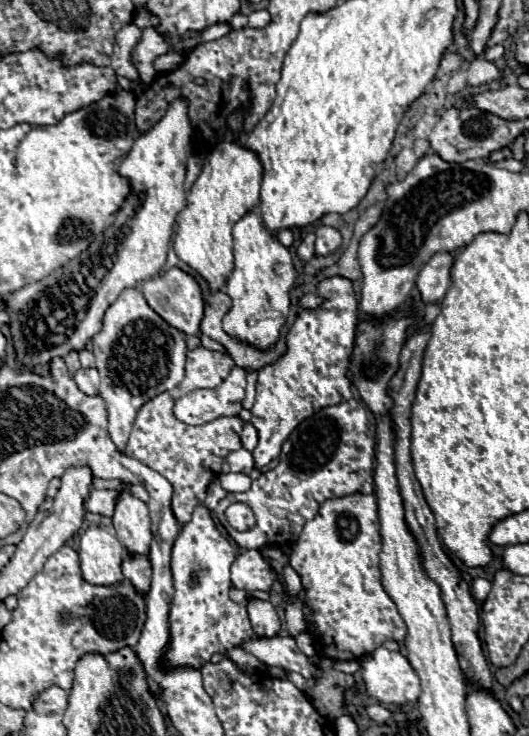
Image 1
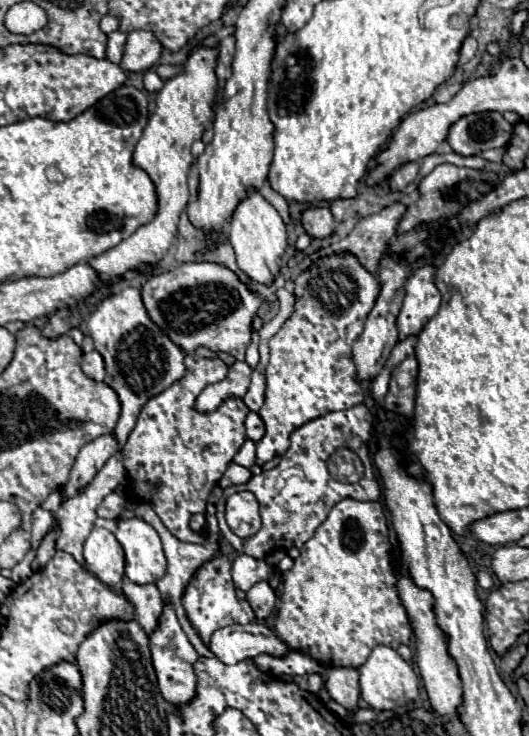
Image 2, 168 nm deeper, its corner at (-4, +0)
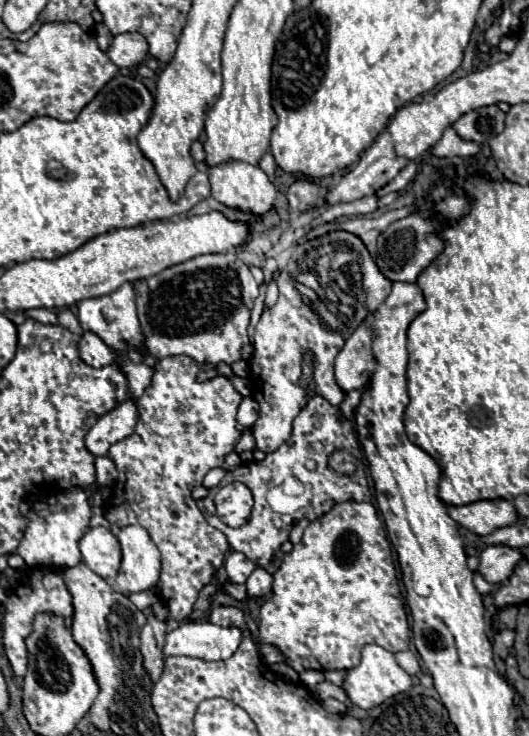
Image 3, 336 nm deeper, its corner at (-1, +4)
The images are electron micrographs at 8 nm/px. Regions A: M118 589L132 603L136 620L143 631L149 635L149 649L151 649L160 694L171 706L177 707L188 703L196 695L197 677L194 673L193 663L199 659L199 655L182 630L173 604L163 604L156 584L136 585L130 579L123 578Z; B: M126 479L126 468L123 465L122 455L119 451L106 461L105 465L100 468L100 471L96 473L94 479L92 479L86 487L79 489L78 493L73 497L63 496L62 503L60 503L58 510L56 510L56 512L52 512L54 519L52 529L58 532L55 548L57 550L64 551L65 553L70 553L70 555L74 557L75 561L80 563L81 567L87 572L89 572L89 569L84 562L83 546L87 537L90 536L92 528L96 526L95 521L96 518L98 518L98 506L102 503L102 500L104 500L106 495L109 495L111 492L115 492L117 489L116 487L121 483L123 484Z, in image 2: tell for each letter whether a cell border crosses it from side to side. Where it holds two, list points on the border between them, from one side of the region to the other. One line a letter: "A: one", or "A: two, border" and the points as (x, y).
A: two, border (163, 604), (157, 627), (151, 635)
B: one

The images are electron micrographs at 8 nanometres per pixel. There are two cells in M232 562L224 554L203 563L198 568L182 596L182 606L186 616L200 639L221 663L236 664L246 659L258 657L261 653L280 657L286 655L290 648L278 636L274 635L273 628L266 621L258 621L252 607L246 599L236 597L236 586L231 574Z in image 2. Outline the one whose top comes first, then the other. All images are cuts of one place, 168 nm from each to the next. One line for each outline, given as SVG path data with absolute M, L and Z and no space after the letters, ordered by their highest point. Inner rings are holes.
M218 554L216 557L203 563L198 568L189 583L187 583L182 596L182 606L186 610L186 616L192 624L200 639L204 644L208 644L214 631L228 625L257 622L252 607L246 599L236 597L236 586L234 585L231 574L232 562L224 554Z
M266 621L233 624L214 631L207 644L221 663L236 664L246 659L258 657L261 653L280 657L286 655L290 648L278 636Z

